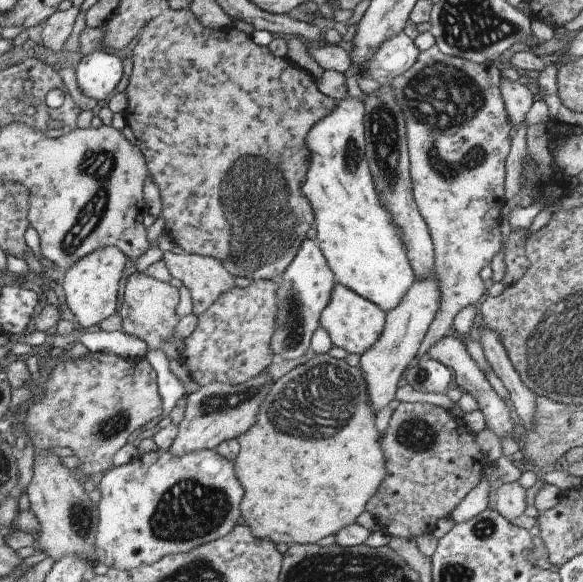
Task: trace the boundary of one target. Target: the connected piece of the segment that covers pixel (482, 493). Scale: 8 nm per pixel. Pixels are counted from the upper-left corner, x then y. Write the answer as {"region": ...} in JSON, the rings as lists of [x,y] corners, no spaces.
{"region":[[[496,461],[488,463],[488,467],[484,471],[488,473],[486,479],[482,482],[479,481],[477,486],[470,490],[470,493],[449,513],[449,517],[456,524],[470,521],[488,509],[489,476],[492,474],[495,464]]]}

